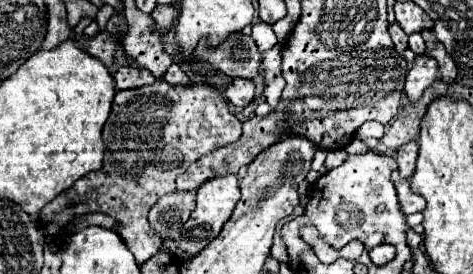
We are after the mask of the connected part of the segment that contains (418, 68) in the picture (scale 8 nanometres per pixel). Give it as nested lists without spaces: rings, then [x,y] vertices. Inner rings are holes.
[[[417,56],[409,74],[407,74],[407,82],[405,82],[405,94],[409,98],[409,102],[417,102],[423,92],[439,78],[439,70],[435,60],[431,60],[429,56]]]

